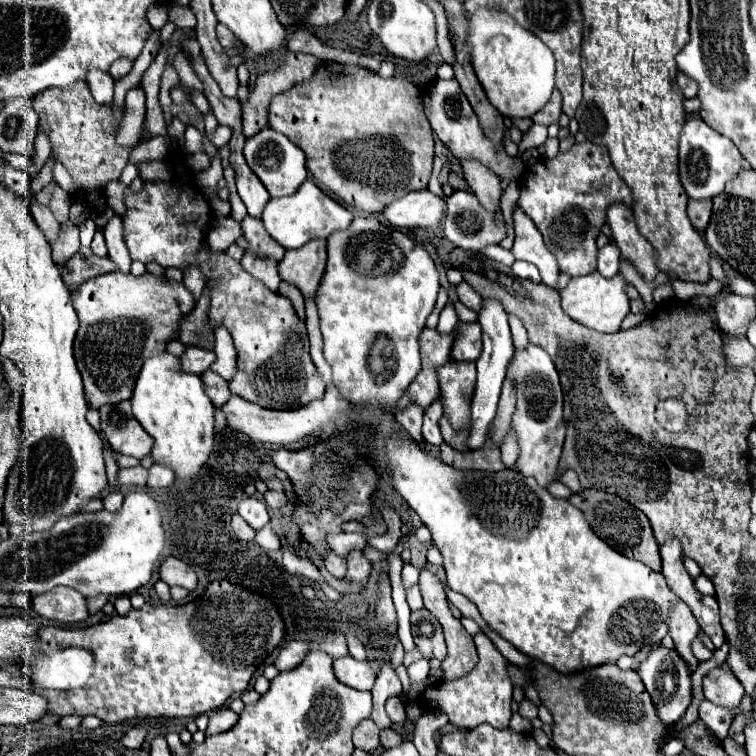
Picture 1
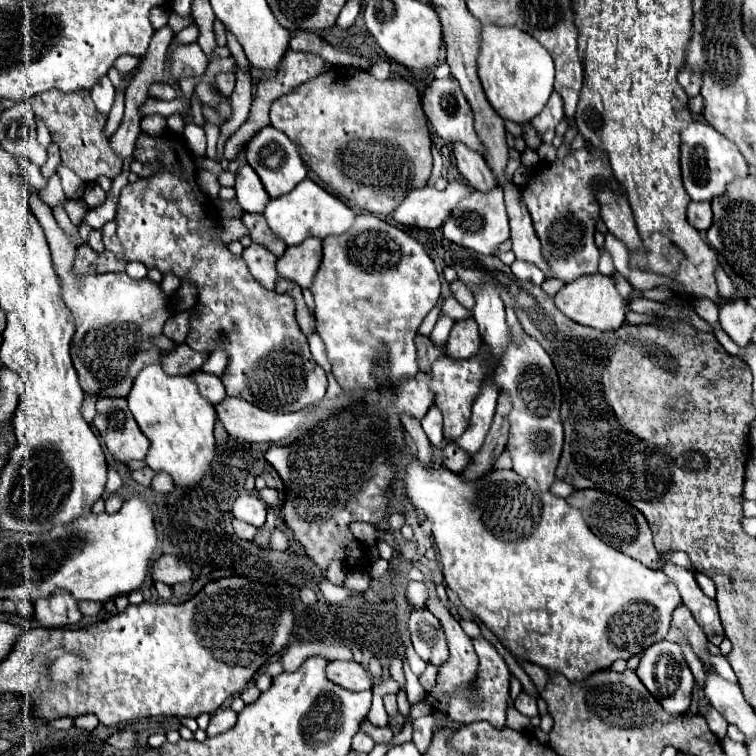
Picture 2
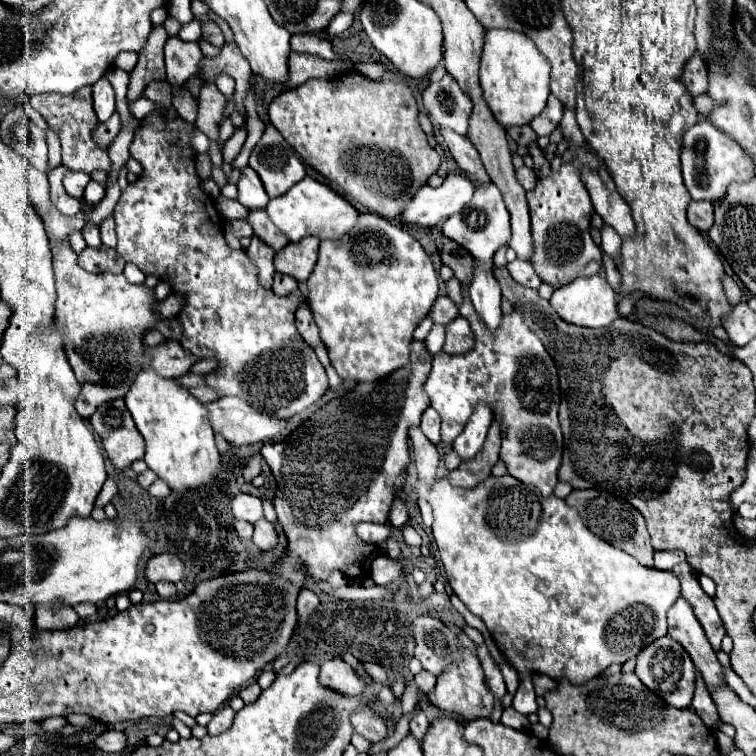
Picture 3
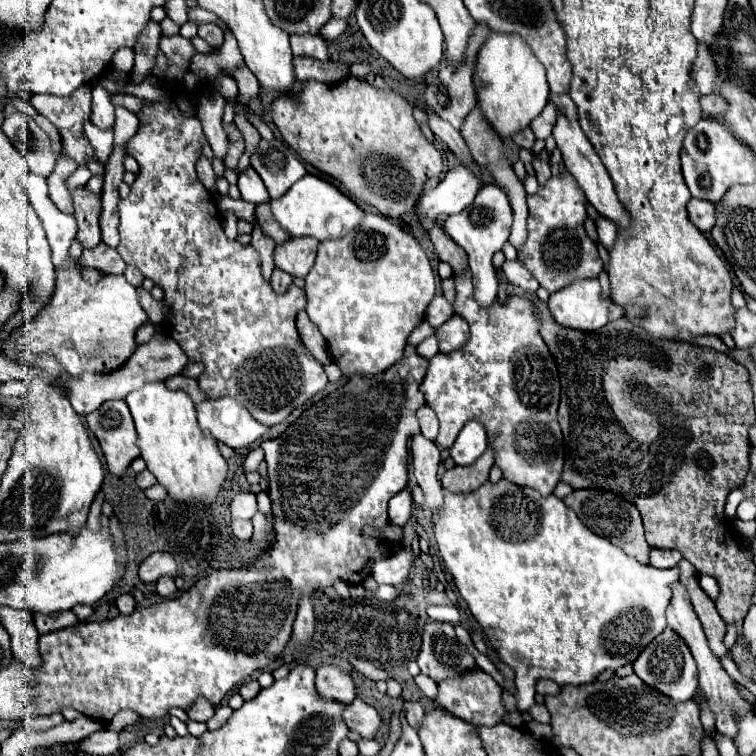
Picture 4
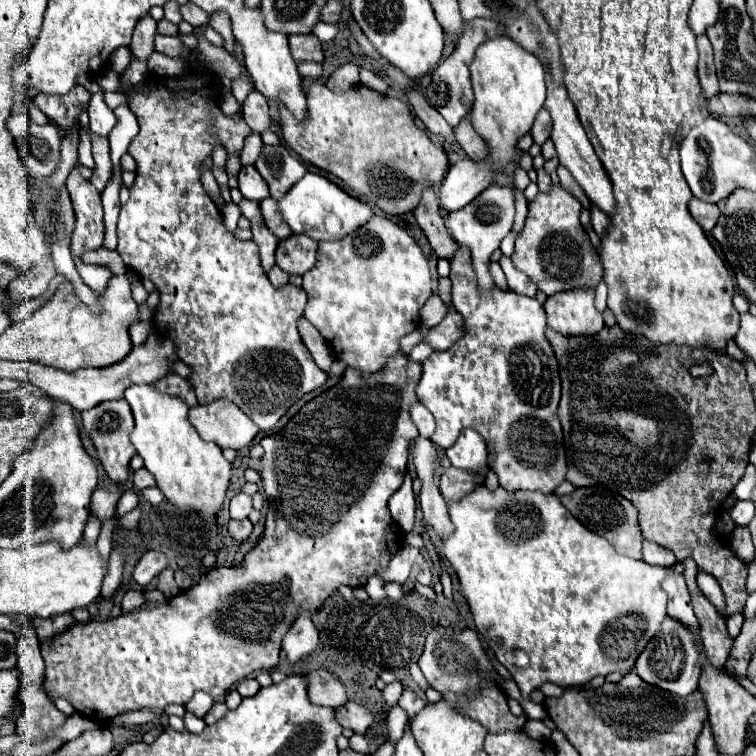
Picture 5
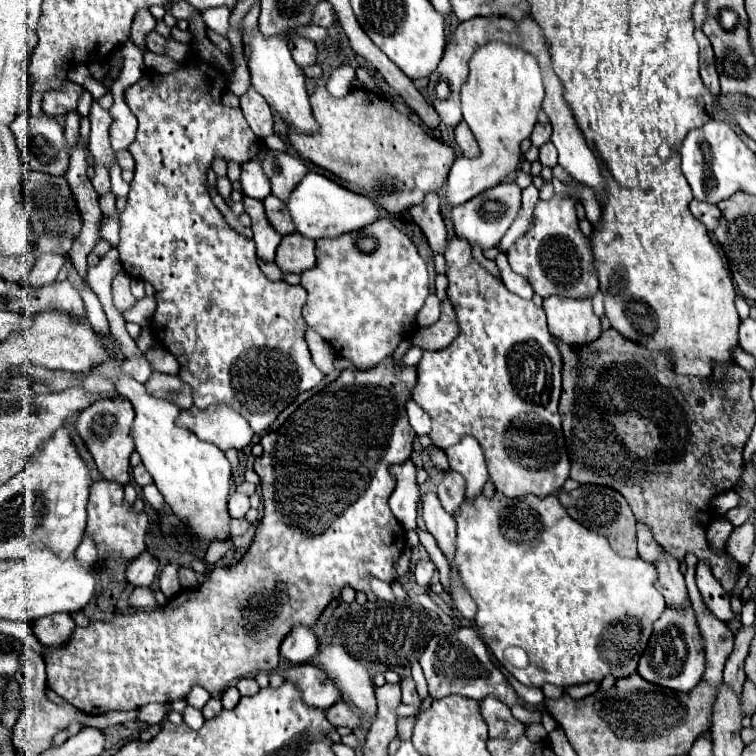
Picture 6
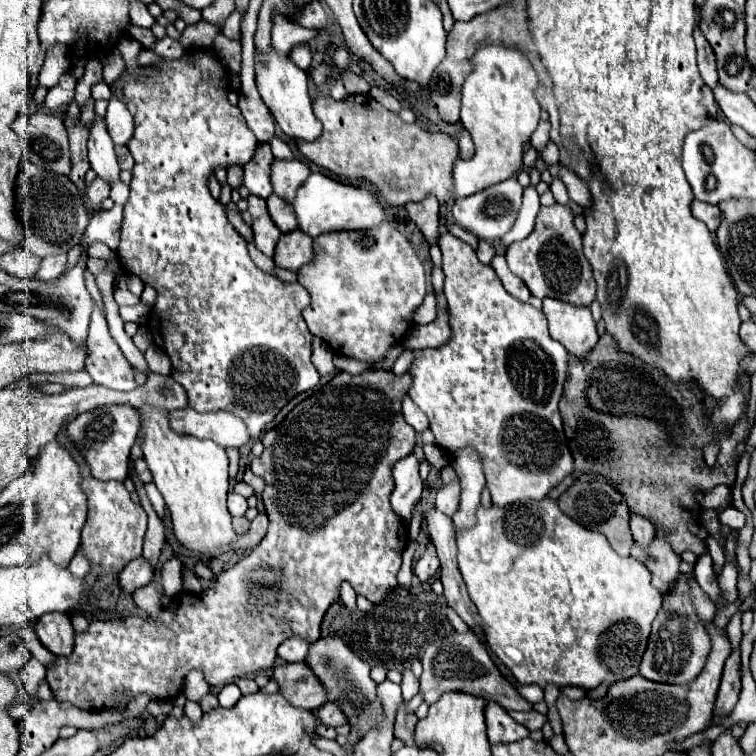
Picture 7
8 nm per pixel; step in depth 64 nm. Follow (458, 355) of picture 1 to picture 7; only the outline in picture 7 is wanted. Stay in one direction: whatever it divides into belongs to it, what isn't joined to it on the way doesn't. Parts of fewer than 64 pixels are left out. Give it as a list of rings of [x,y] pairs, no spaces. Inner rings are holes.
[[[438,294],[436,296],[438,300],[438,318],[432,322],[432,324],[426,324],[426,326],[416,326],[410,336],[406,336],[404,340],[400,340],[400,344],[404,348],[414,348],[414,350],[420,350],[420,348],[438,348],[442,344],[446,344],[452,336],[452,328],[450,328],[450,314],[448,314],[448,304],[446,304],[446,298],[444,294]]]

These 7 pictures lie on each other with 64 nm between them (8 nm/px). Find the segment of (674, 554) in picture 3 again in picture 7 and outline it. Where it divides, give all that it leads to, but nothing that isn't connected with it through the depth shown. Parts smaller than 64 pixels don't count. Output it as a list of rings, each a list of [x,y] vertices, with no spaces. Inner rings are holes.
[[[632,514],[630,518],[630,530],[634,534],[634,542],[640,546],[640,548],[648,548],[648,544],[654,540],[656,532],[654,532],[654,526],[650,524],[650,520],[642,520],[640,516]]]

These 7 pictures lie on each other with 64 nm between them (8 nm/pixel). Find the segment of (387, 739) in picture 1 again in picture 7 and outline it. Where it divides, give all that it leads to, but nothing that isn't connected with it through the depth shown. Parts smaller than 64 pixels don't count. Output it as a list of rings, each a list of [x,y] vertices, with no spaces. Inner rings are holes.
[[[334,702],[324,704],[324,706],[320,708],[318,716],[320,716],[320,720],[322,720],[326,726],[342,726],[342,724],[348,724],[346,714],[344,714]]]

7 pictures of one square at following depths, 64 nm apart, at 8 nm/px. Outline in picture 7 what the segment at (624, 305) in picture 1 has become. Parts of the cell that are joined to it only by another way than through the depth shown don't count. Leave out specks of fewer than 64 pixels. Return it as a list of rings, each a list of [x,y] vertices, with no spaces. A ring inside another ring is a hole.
[[[546,298],[542,312],[548,318],[550,336],[558,340],[570,354],[584,358],[598,342],[596,320],[588,306],[568,304],[556,298]]]

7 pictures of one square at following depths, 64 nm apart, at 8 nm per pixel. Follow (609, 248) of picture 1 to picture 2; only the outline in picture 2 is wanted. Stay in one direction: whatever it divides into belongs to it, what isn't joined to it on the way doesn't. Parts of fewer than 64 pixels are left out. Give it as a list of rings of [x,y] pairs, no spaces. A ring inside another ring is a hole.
[[[602,250],[600,254],[600,274],[606,274],[606,276],[612,276],[614,274],[614,262],[612,262],[612,254],[608,250]]]

